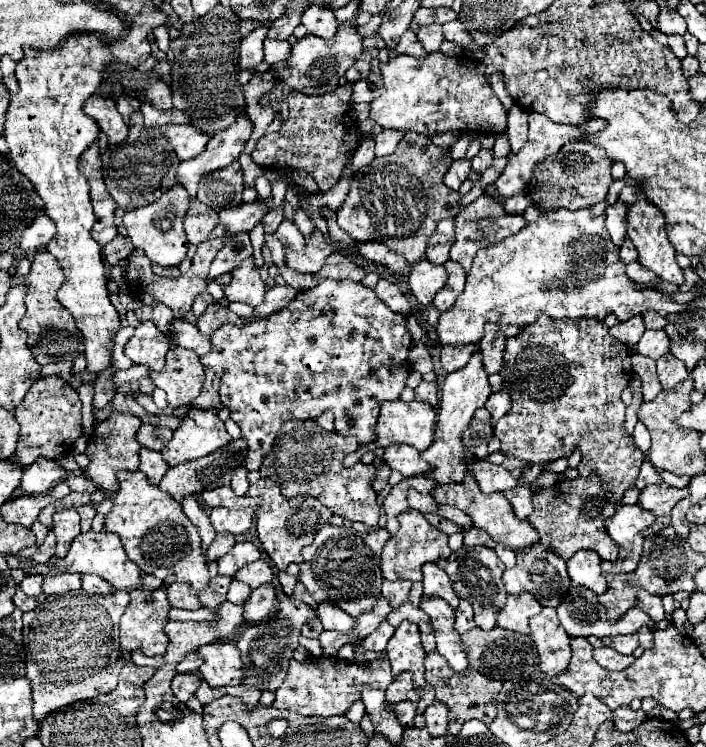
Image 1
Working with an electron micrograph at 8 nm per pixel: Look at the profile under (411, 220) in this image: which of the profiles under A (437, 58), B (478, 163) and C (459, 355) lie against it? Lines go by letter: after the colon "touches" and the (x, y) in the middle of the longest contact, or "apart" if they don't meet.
A: touches (419, 133)
B: touches (488, 167)
C: apart

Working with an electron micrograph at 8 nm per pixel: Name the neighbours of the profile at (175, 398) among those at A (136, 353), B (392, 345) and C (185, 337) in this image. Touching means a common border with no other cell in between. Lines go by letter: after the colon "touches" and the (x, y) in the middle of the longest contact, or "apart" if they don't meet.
A: touches (164, 362)
B: touches (201, 363)
C: touches (187, 349)

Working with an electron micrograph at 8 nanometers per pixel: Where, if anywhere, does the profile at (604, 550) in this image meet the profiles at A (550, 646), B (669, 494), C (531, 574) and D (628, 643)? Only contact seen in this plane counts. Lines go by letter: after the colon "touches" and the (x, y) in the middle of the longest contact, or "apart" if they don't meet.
A: apart
B: apart
C: touches (552, 551)
D: apart

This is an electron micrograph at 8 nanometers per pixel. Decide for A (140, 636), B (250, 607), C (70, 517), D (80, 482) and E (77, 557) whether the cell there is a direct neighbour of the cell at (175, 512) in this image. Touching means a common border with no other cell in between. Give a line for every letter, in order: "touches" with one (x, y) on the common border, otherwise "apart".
A: touches (166, 597)
B: apart
C: apart
D: apart
E: touches (124, 549)

